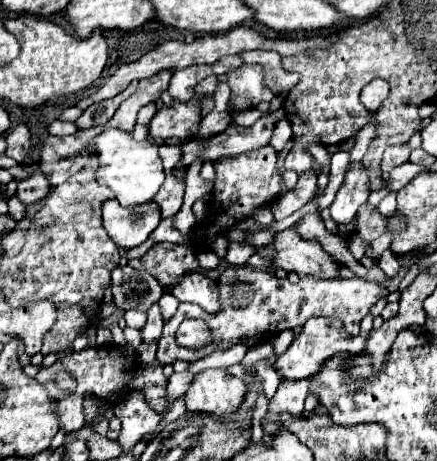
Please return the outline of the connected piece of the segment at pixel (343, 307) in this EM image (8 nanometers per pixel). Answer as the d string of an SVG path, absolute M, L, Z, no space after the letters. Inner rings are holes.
M227 268L219 278L219 294L221 294L221 312L209 314L201 310L197 304L179 304L175 316L165 322L163 334L159 338L157 360L161 364L173 364L177 360L195 362L209 356L215 350L227 350L233 344L259 344L261 340L269 340L275 334L283 332L285 328L303 326L313 316L331 316L339 318L345 324L349 334L360 334L360 322L369 314L371 306L377 302L379 296L387 294L387 288L375 282L367 282L361 278L350 280L337 278L337 280L315 280L315 278L301 278L297 284L291 284L287 278L277 278L271 272L263 272L257 268ZM187 318L201 318L209 324L213 332L213 344L201 350L181 348L175 342L175 332L179 324Z

